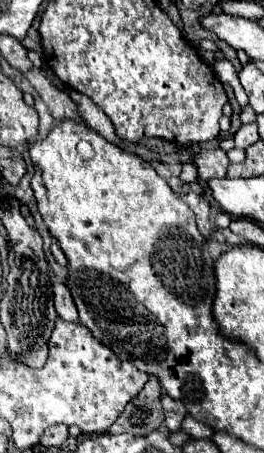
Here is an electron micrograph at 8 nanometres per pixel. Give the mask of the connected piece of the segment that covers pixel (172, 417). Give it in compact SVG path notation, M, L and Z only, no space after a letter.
M167 394L161 396L161 404L163 404L163 408L165 408L165 426L167 426L171 432L179 432L183 420L185 420L185 416L187 416L185 406L183 406L179 400L169 398Z

